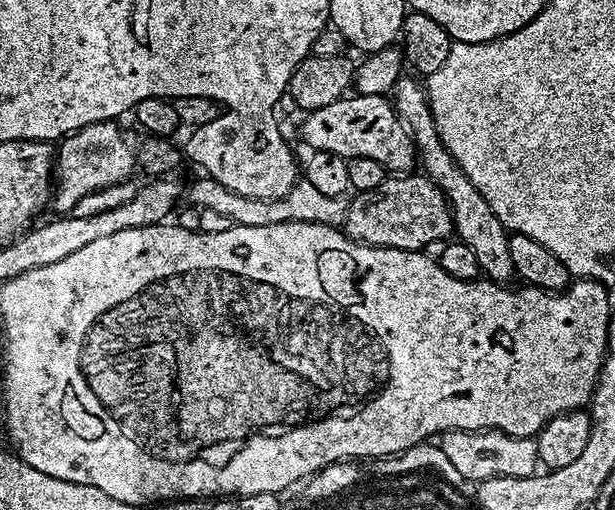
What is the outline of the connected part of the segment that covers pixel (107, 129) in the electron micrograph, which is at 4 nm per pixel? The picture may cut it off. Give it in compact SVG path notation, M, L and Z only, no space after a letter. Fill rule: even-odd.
M116 121L96 122L60 139L55 150L55 189L51 194L51 206L57 209L58 215L68 215L73 206L88 193L119 182L130 181L131 174L129 173L135 170L135 150L132 145L129 147L128 140L121 135L121 130L117 125Z

